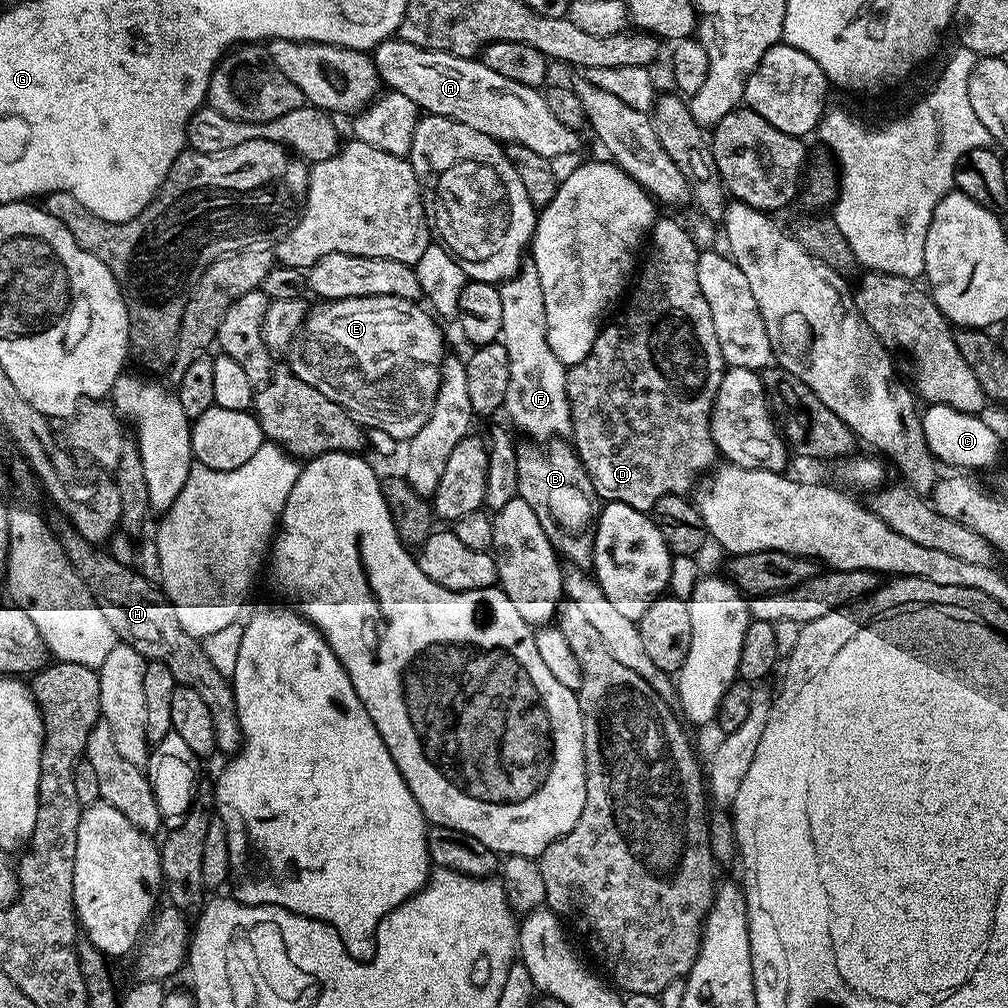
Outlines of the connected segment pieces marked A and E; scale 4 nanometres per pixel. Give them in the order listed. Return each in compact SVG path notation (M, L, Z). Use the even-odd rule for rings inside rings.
M389 38L377 44L371 57L380 75L381 85L398 94L406 94L410 102L419 106L421 113L462 122L462 126L470 126L470 130L478 130L490 139L500 141L501 145L526 146L526 150L534 150L534 154L542 154L542 158L550 161L558 158L560 154L581 151L581 133L570 126L562 126L562 122L554 118L550 106L546 106L541 89L522 86L522 82L514 82L502 74L497 74L484 64L483 59L426 50L410 46L410 42L399 38Z
M396 296L350 297L317 304L318 306L313 312L311 309L305 315L303 324L300 325L292 343L286 349L286 355L288 355L286 367L288 371L292 375L297 376L302 382L314 386L314 390L326 394L326 398L330 398L330 402L342 406L342 410L346 410L350 414L350 418L354 418L356 423L365 429L386 430L386 434L390 434L390 438L394 438L397 442L411 440L414 434L418 434L418 430L422 430L422 426L426 426L426 418L430 418L432 407L436 401L436 395L440 389L441 364L445 359L446 353L444 353L444 336L440 333L439 326L432 321L428 313L423 312L419 308L419 303L411 300L403 300Z

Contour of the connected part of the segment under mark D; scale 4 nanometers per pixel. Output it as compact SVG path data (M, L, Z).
M664 218L657 219L656 223L653 224L650 233L651 244L652 249L649 250L648 257L646 257L646 252L642 260L644 277L637 282L636 289L634 289L635 284L631 289L631 292L633 291L632 297L630 297L630 292L624 313L613 324L605 323L601 327L590 354L586 354L586 358L582 358L582 362L573 364L568 368L568 381L566 382L568 401L572 411L572 430L570 434L573 439L576 438L576 440L574 439L576 453L579 454L580 461L588 472L588 477L594 486L597 497L604 502L609 500L626 502L626 506L634 506L634 510L646 513L653 511L655 503L663 495L687 493L694 484L692 472L698 471L699 468L709 467L708 469L711 469L717 463L718 453L716 443L712 441L712 434L708 430L708 417L712 414L712 403L718 394L718 386L722 382L726 371L722 350L718 346L718 334L714 334L714 318L710 318L710 306L706 306L706 298L702 298L702 290L698 286L698 270L696 269L698 247L696 248L695 242L674 221L664 220Z

